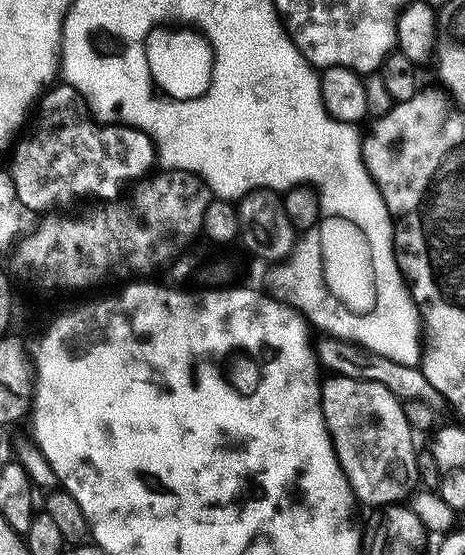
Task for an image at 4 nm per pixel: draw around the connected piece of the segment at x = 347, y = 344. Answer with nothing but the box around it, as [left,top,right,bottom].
[315,334,446,410]

